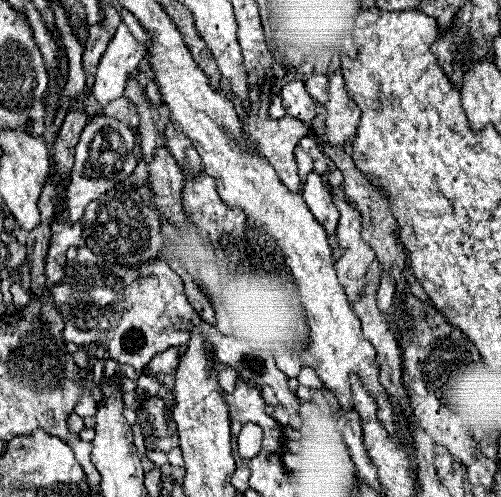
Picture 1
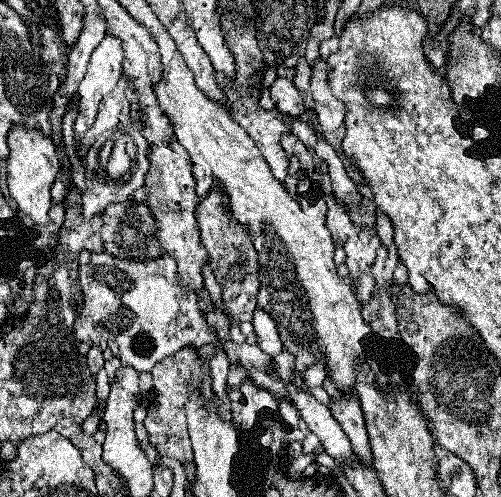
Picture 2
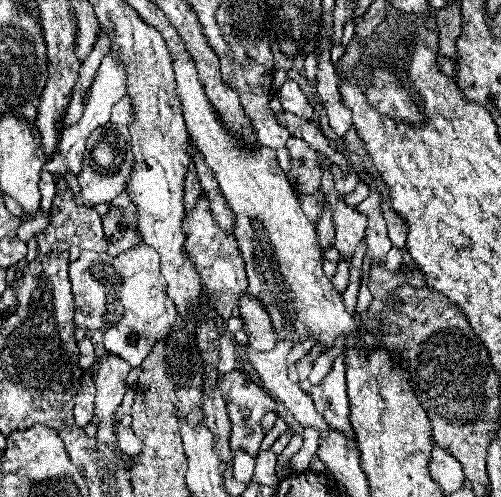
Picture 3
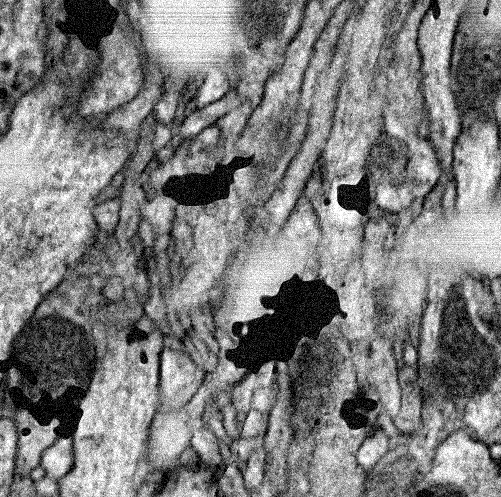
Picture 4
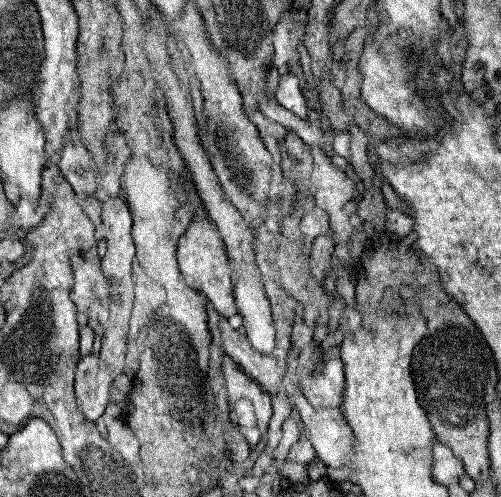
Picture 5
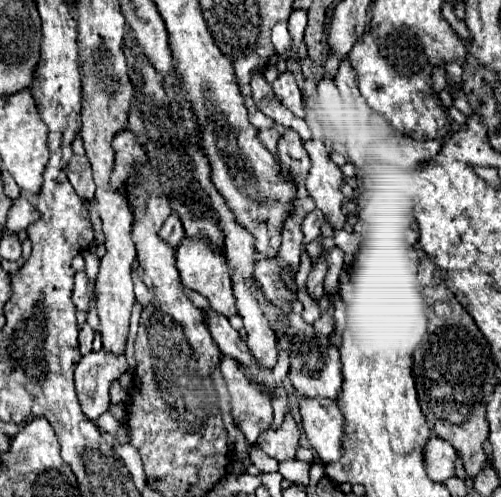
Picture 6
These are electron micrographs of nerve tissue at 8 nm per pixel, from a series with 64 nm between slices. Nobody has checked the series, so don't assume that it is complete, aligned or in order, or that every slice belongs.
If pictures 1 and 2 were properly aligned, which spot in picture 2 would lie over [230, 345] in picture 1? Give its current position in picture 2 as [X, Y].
[241, 350]

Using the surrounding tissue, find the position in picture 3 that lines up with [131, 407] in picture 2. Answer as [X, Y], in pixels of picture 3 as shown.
[120, 402]

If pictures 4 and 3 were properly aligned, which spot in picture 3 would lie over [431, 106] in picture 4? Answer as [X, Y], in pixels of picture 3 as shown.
[65, 95]

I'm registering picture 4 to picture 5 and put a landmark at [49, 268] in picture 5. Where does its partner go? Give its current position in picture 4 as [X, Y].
[447, 279]

